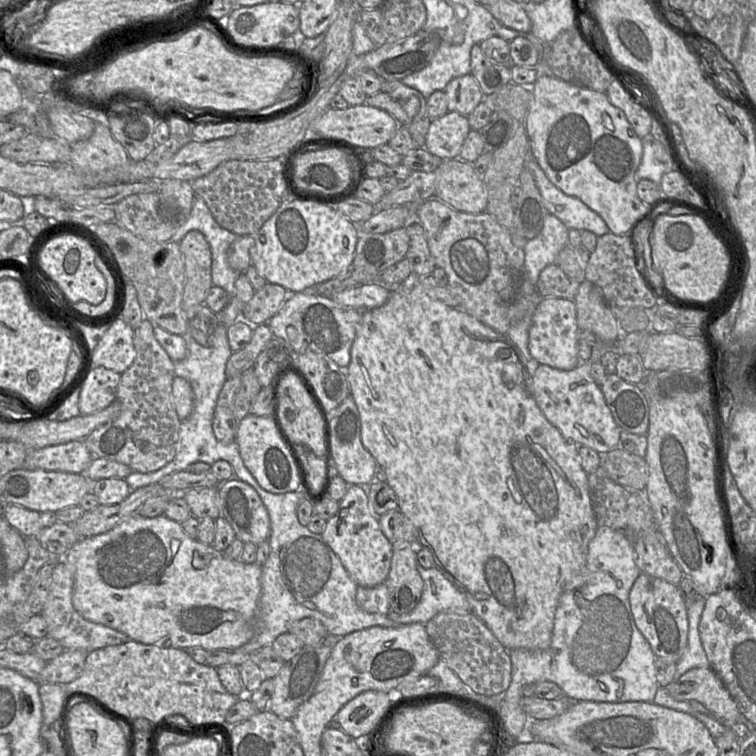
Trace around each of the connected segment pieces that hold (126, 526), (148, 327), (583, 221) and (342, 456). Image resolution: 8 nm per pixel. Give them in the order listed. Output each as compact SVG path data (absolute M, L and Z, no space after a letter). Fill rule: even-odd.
M134 513L105 533L81 537L64 555L64 561L74 575L75 610L83 618L118 630L136 642L163 648L200 647L212 652L236 650L255 635L262 566L225 557L212 545L187 535L181 523L164 514L146 518Z
M144 318L134 329L133 343L136 357L132 365L121 374L116 391L120 413L112 421L96 428L84 442L93 457L101 457L128 465L133 471L149 473L159 470L175 457L178 451L180 418L175 410L172 396L172 382L175 377L174 361L154 336L153 323Z
M530 153L525 167L532 173L548 213L556 216L568 229L588 230L598 237L610 232L598 213L557 188Z
M351 395L335 409L327 411L330 430L331 457L338 475L349 485L368 486L373 482L376 461L361 441L361 424L358 409Z

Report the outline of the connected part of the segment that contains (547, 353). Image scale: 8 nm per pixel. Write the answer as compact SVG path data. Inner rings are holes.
M558 297L541 298L529 328L529 353L539 364L559 370L572 370L581 363L577 352L578 331L576 305L573 300Z

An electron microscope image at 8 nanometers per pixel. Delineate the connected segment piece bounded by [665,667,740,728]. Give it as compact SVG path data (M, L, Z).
M711 667L688 670L665 688L677 701L696 700L702 703L727 728L738 723L738 706Z

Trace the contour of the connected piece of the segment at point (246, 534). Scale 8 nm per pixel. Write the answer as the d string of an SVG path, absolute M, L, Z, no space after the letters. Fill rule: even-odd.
M232 477L218 486L220 514L244 543L260 544L270 536L270 518L259 494L248 483Z

